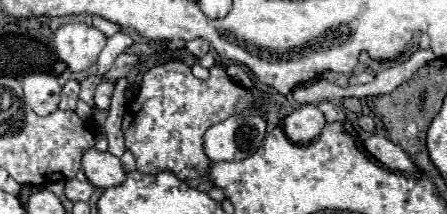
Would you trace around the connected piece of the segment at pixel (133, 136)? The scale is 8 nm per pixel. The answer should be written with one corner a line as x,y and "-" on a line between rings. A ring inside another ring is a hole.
183,61
155,65
143,75
139,99
123,117
125,149
133,153
139,173
155,175
169,169
181,181
201,179
211,167
203,153
203,133
211,125
251,107
253,93
229,79
221,65
213,65
207,79
197,79

